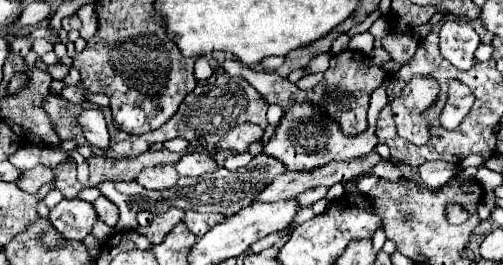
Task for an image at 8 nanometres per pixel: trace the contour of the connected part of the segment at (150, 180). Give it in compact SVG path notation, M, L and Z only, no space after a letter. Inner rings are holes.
M157 165L157 167L149 167L143 169L143 173L139 173L137 183L145 189L157 189L157 191L165 191L175 187L179 181L179 173L175 171L173 165Z

